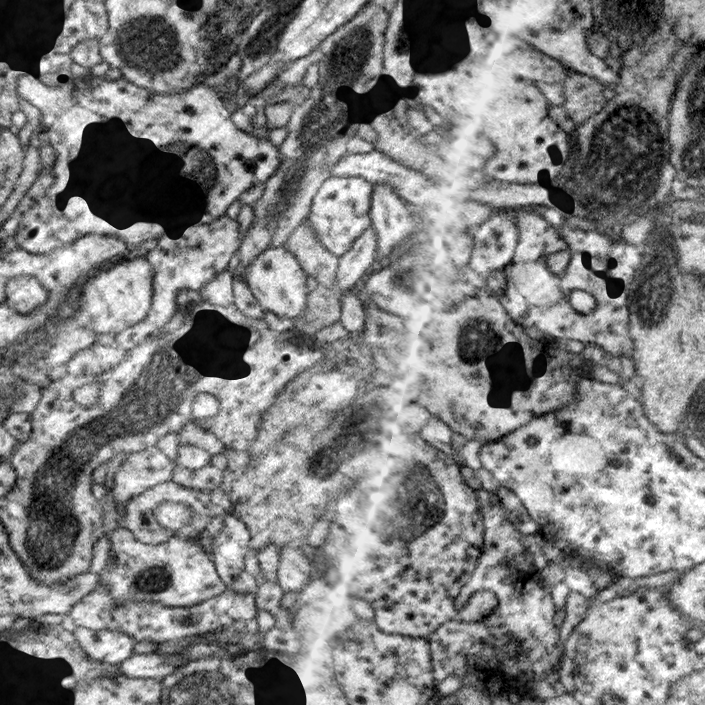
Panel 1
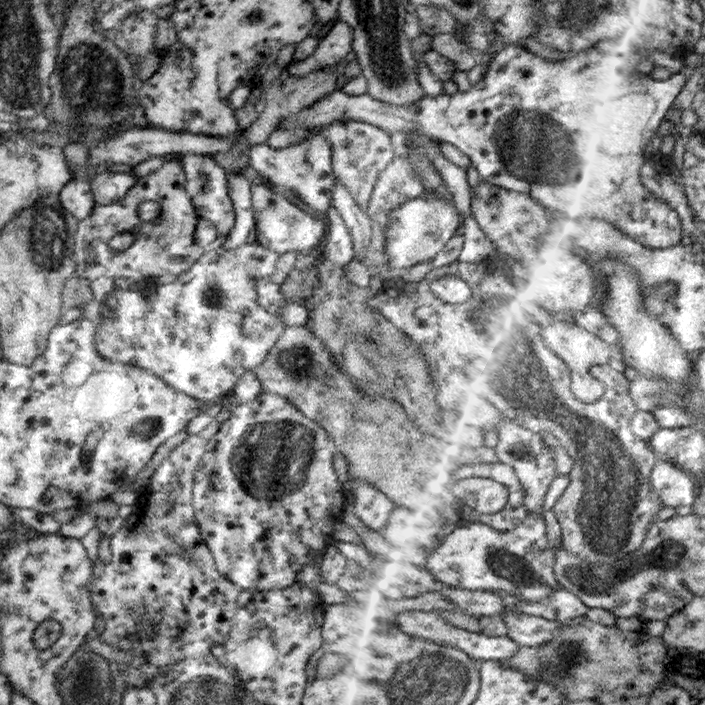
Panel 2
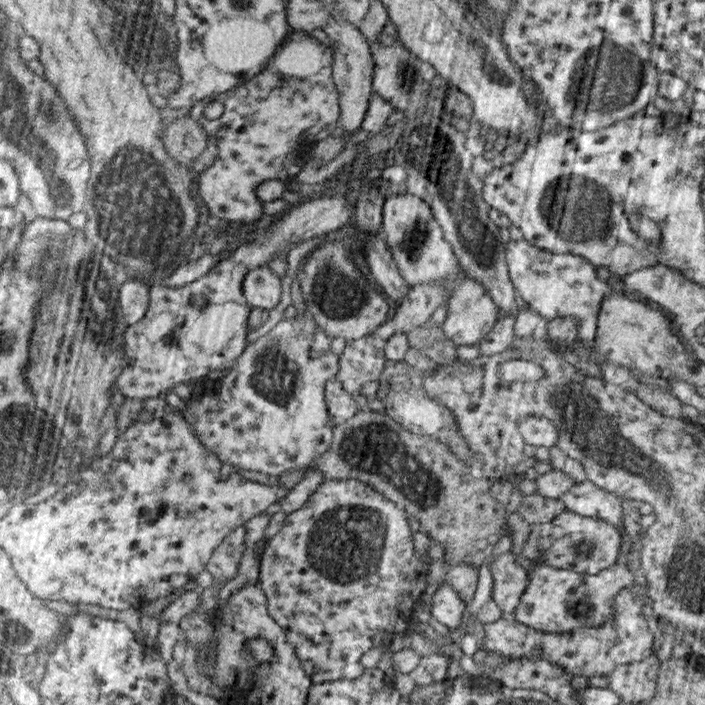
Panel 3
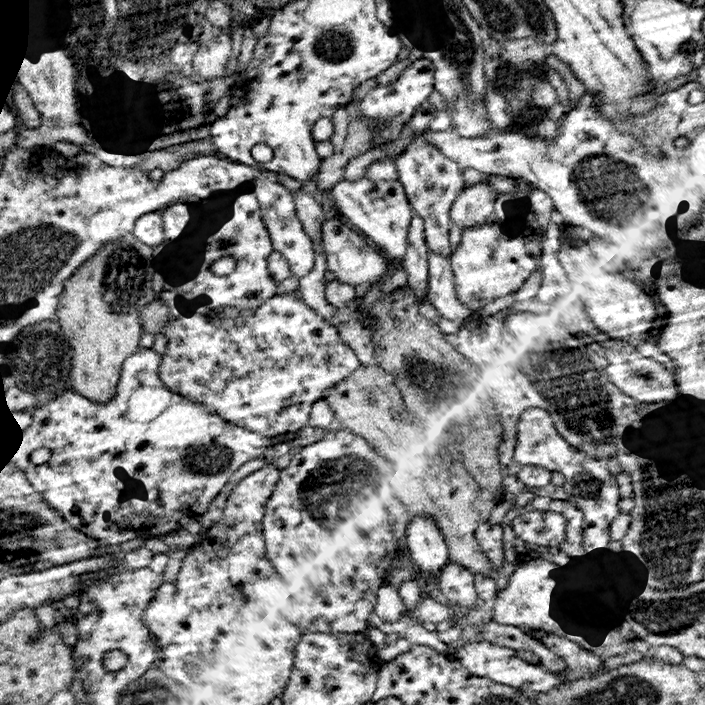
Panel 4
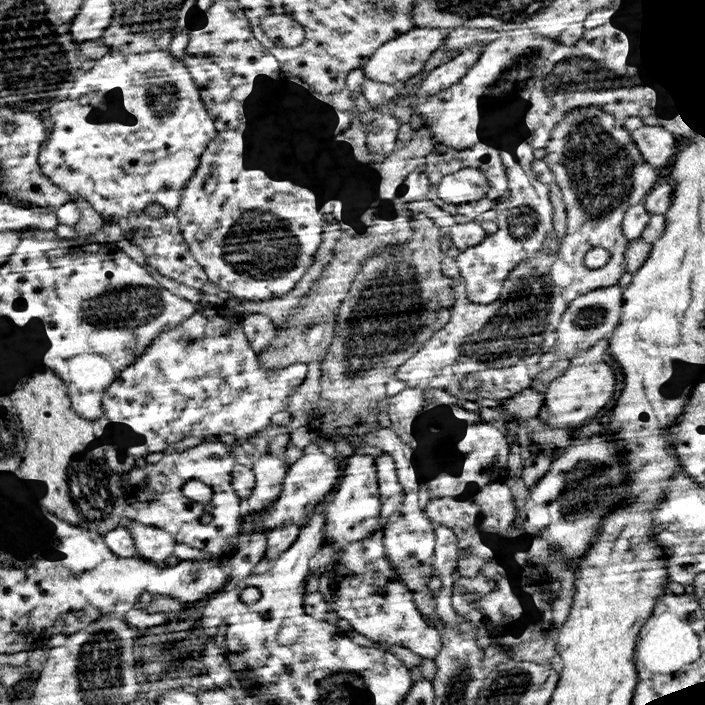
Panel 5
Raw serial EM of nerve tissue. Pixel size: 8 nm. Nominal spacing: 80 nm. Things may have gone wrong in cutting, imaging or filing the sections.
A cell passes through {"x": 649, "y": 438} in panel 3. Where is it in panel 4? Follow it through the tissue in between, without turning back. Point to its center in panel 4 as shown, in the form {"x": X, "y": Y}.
{"x": 672, "y": 528}

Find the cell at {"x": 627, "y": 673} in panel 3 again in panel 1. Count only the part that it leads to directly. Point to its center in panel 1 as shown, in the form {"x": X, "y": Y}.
{"x": 113, "y": 647}

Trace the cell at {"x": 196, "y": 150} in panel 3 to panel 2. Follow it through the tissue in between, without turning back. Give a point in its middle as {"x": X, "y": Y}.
{"x": 134, "y": 37}

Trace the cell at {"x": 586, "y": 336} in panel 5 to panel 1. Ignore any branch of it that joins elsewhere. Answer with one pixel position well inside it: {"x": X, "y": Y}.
{"x": 97, "y": 360}

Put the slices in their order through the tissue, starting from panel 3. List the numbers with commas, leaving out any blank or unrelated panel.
3, 1, 2, 4, 5

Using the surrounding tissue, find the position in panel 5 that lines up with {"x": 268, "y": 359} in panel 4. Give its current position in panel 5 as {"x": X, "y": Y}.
{"x": 216, "y": 390}

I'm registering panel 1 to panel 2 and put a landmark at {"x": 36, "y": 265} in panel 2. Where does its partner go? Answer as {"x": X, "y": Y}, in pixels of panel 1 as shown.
{"x": 661, "y": 332}

